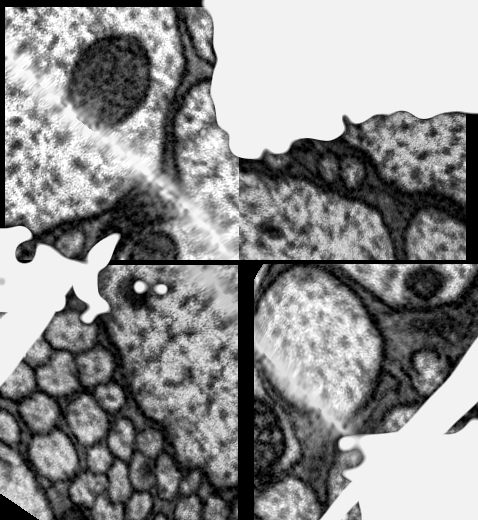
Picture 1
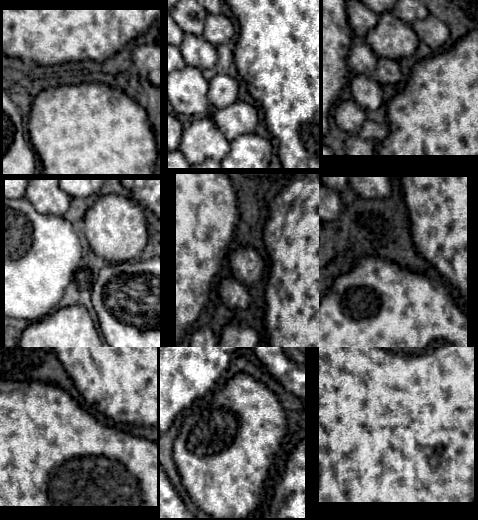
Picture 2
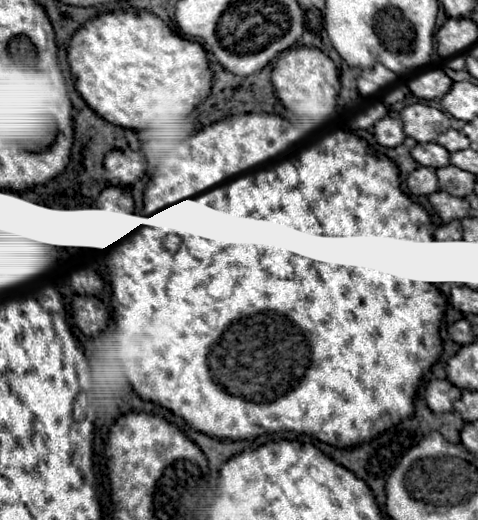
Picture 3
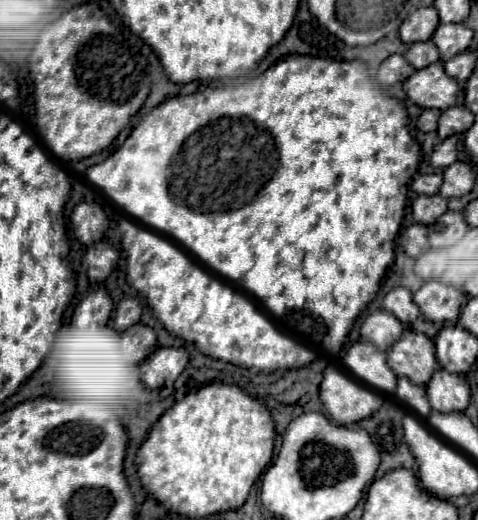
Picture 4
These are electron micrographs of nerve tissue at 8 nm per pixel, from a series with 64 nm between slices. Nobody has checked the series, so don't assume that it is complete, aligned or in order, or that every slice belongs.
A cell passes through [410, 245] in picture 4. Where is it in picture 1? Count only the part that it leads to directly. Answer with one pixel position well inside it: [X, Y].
[150, 440]

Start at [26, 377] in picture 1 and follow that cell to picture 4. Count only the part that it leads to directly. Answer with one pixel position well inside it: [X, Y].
[448, 392]

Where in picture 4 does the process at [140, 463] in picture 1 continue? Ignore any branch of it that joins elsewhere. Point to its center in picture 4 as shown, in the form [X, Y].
[449, 228]

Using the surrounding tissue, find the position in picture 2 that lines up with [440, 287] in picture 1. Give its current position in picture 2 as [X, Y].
[366, 291]

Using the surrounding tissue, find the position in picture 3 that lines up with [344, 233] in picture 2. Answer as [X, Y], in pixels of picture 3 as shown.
[83, 186]

